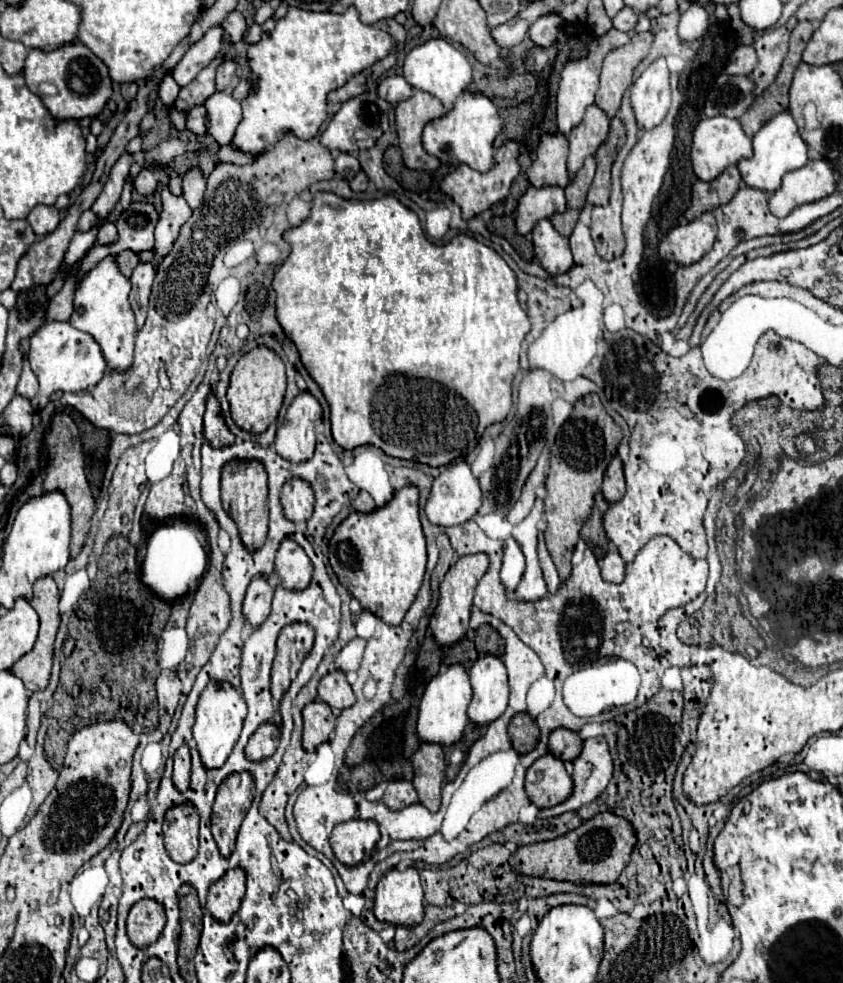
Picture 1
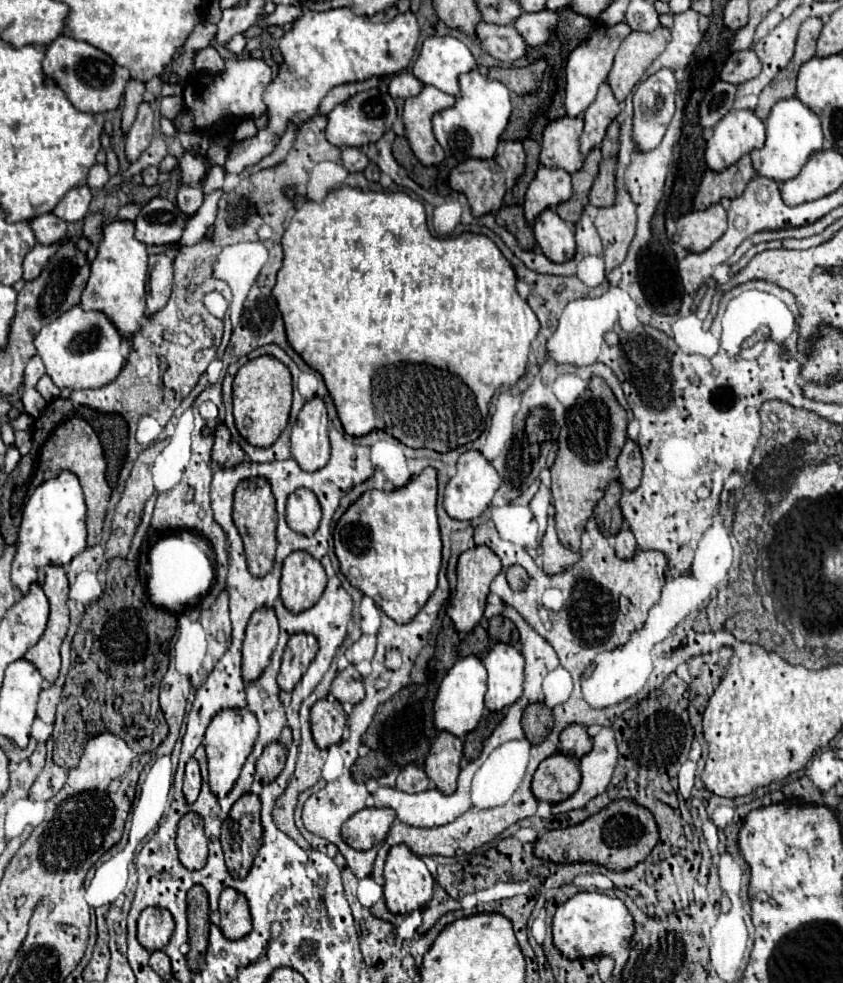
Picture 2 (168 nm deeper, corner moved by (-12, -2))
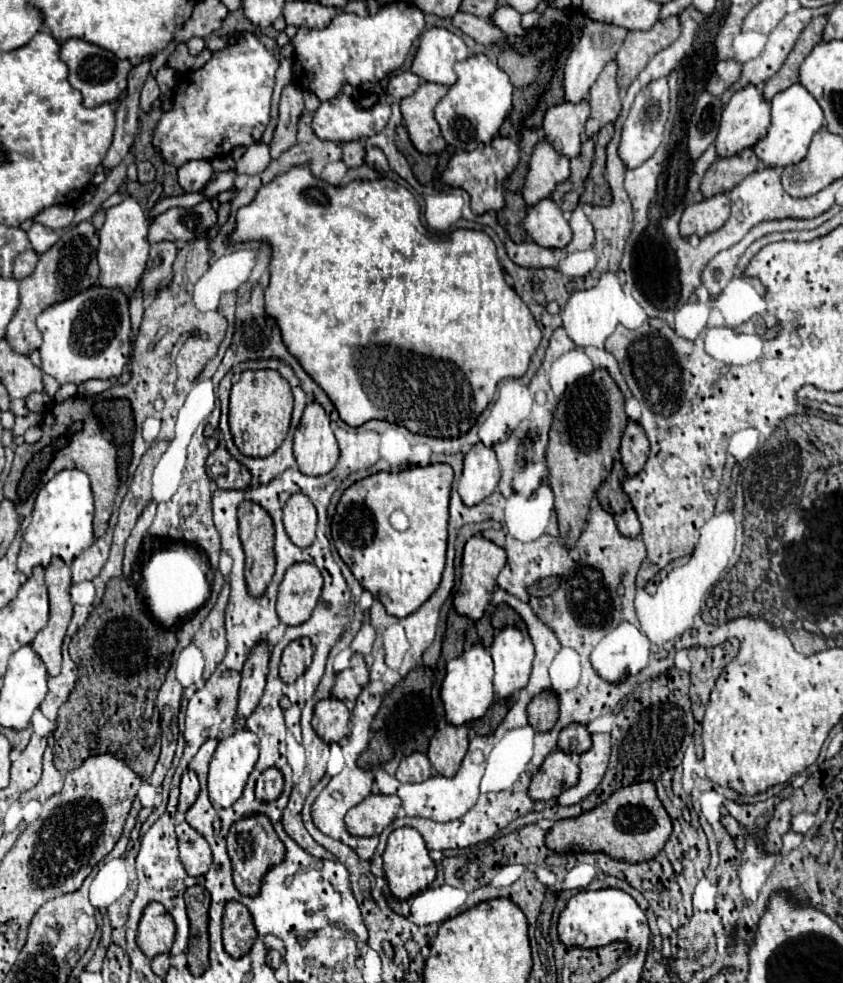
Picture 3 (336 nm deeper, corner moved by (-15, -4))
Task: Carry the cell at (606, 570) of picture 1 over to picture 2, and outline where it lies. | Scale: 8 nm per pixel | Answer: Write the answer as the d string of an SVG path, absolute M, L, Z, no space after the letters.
M627 528L619 530L619 534L615 538L615 552L617 552L617 556L627 560L627 558L633 558L635 550L637 550L637 542L633 538L633 532L627 530Z

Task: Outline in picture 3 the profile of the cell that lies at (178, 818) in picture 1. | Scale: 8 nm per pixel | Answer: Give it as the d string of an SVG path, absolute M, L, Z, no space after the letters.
M186 820L176 826L180 860L190 876L202 876L212 864L212 850L202 834L198 834Z

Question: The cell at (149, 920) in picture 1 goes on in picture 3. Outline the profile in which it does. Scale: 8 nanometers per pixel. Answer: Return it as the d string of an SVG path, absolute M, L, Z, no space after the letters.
M152 902L146 906L142 914L136 942L148 958L154 958L156 954L170 952L174 942L174 932L176 932L176 924L172 916L166 912L162 904Z

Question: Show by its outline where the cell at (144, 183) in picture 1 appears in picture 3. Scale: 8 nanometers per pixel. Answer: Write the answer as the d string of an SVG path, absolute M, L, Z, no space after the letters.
M138 162L138 180L144 184L144 182L152 182L156 176L156 170L150 162Z

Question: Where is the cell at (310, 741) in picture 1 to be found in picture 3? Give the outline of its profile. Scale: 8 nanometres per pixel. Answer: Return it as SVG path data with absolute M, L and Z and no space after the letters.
M320 700L314 708L312 726L326 744L340 742L350 732L350 712L342 700Z

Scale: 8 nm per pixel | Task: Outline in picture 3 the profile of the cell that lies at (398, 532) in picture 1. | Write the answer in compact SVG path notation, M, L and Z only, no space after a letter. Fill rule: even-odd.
M430 464L402 470L398 474L378 472L368 476L356 484L352 484L340 498L336 506L336 514L332 516L332 540L352 570L354 578L360 582L364 590L368 590L376 600L380 600L390 616L406 618L416 612L438 588L444 560L446 560L446 526L448 526L448 502L450 502L450 486L452 486L452 468L448 464ZM394 510L406 512L410 526L404 532L398 532L390 524L390 514Z

